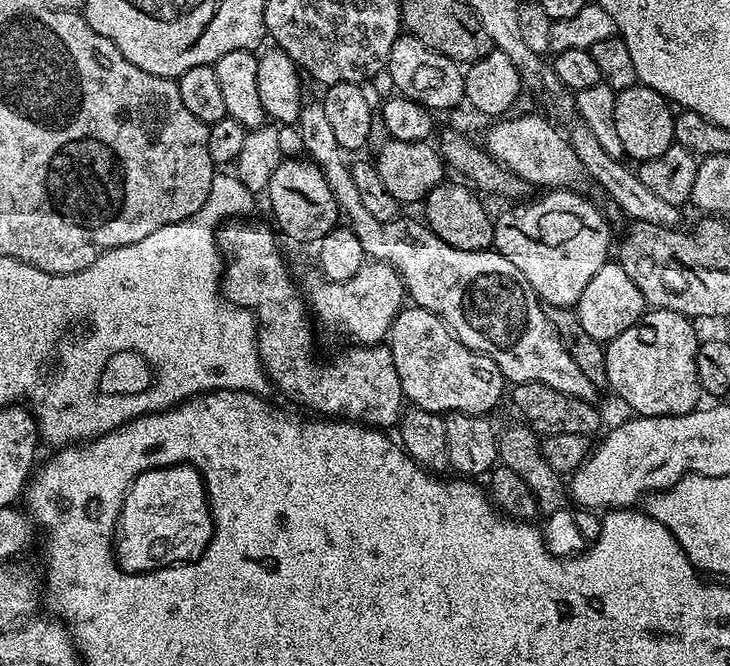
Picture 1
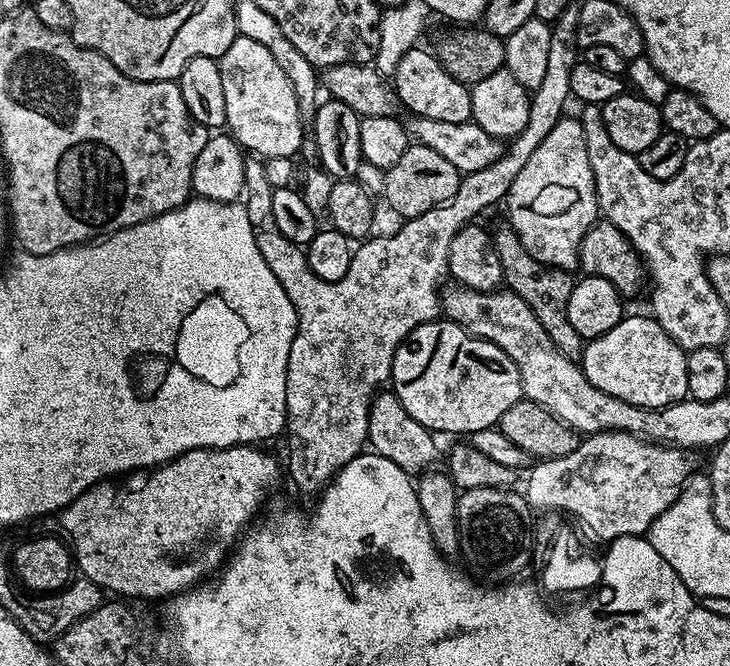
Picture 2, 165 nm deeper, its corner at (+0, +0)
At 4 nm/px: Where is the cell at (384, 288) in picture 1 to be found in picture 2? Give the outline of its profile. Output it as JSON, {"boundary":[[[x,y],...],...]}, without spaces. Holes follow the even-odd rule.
{"boundary":[[[569,2],[566,6],[566,10],[562,10],[560,17],[552,24],[546,74],[542,77],[542,86],[538,86],[531,93],[530,118],[528,119],[528,124],[518,135],[512,137],[503,155],[500,156],[500,160],[494,162],[490,166],[486,166],[486,170],[474,170],[473,172],[467,173],[467,175],[461,179],[458,190],[454,194],[454,198],[450,198],[446,202],[434,206],[434,210],[426,210],[426,214],[418,214],[417,216],[405,219],[403,223],[401,223],[404,225],[402,225],[397,232],[392,232],[389,236],[379,236],[379,234],[376,234],[371,238],[365,239],[352,253],[350,270],[346,270],[346,278],[338,278],[338,282],[326,282],[322,278],[318,278],[318,274],[314,274],[314,270],[310,270],[307,251],[305,251],[301,245],[295,244],[290,238],[286,238],[286,234],[282,234],[282,230],[278,230],[278,226],[274,222],[274,194],[276,193],[276,189],[270,186],[270,181],[266,178],[266,163],[261,157],[255,154],[245,155],[244,194],[242,203],[246,210],[246,214],[250,214],[250,226],[254,230],[254,242],[258,242],[258,250],[262,250],[262,258],[266,258],[266,266],[270,266],[270,271],[274,273],[274,278],[278,278],[278,282],[282,282],[282,290],[286,290],[290,302],[294,302],[294,310],[297,315],[296,333],[294,334],[294,342],[290,346],[290,362],[286,370],[286,414],[288,415],[288,423],[286,425],[286,437],[288,436],[288,464],[286,460],[286,472],[287,475],[288,472],[292,475],[292,480],[296,483],[296,488],[302,495],[312,496],[311,498],[319,497],[320,493],[331,484],[332,478],[339,474],[355,456],[361,455],[361,453],[365,451],[366,445],[368,444],[370,406],[377,393],[391,381],[392,363],[394,362],[394,354],[398,350],[398,346],[415,328],[422,326],[426,322],[437,319],[437,317],[441,315],[442,285],[445,283],[446,277],[448,276],[448,255],[450,254],[450,242],[454,238],[454,234],[458,234],[458,230],[462,230],[466,225],[473,223],[473,221],[477,219],[476,215],[478,215],[479,212],[486,211],[491,204],[496,204],[499,200],[501,203],[501,201],[507,197],[510,186],[514,186],[514,178],[518,178],[518,173],[521,172],[522,166],[526,166],[530,154],[534,154],[534,150],[538,150],[538,145],[546,139],[546,134],[550,134],[550,130],[554,130],[554,126],[556,126],[565,115],[566,109],[564,109],[564,103],[569,103],[572,95],[572,91],[570,90],[570,74],[574,71],[574,66],[578,63],[576,31],[578,30],[579,13],[580,4]]]}

